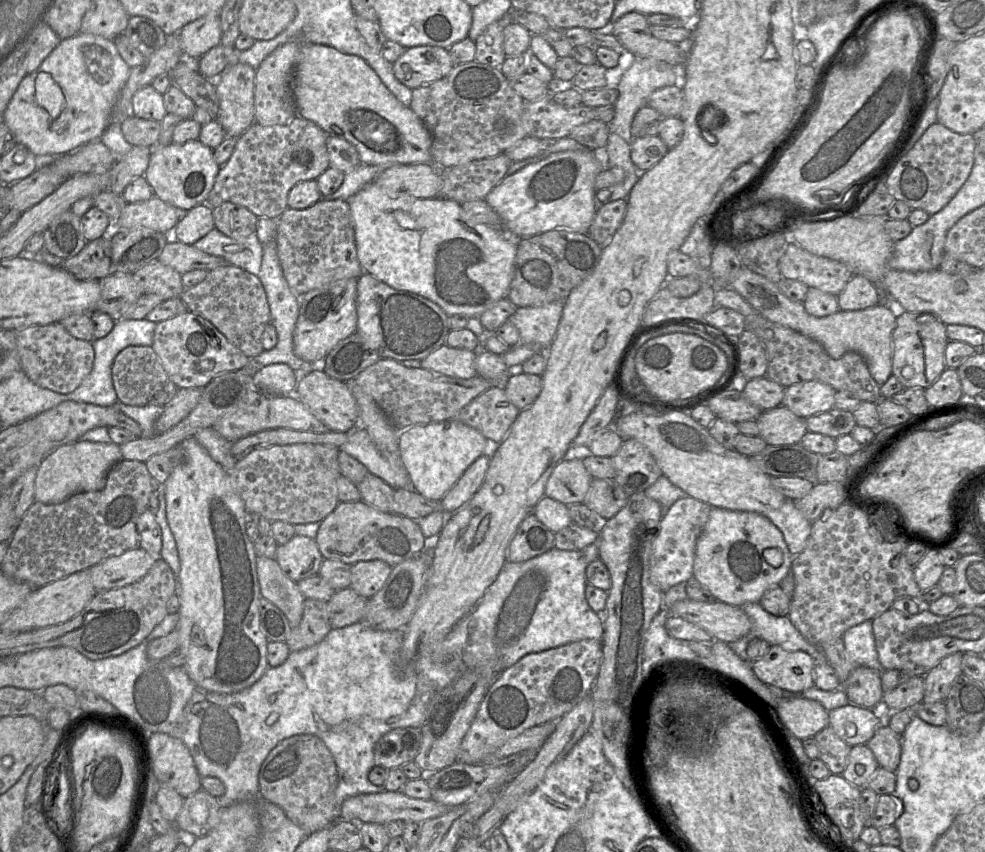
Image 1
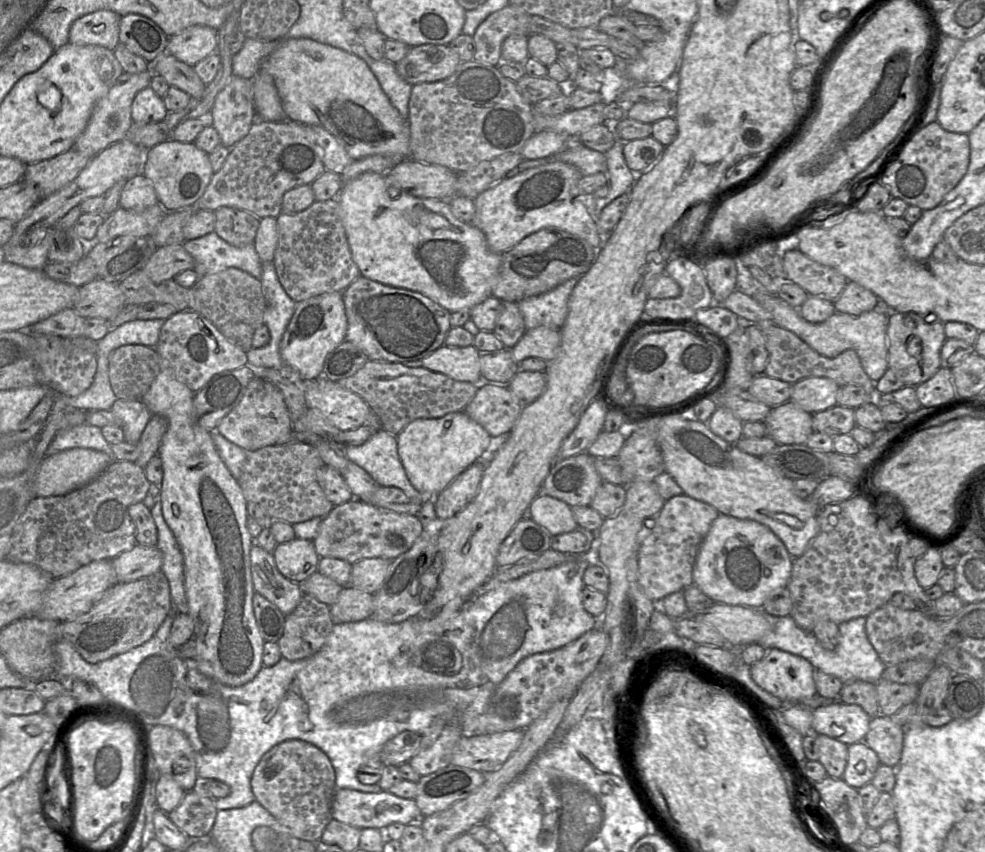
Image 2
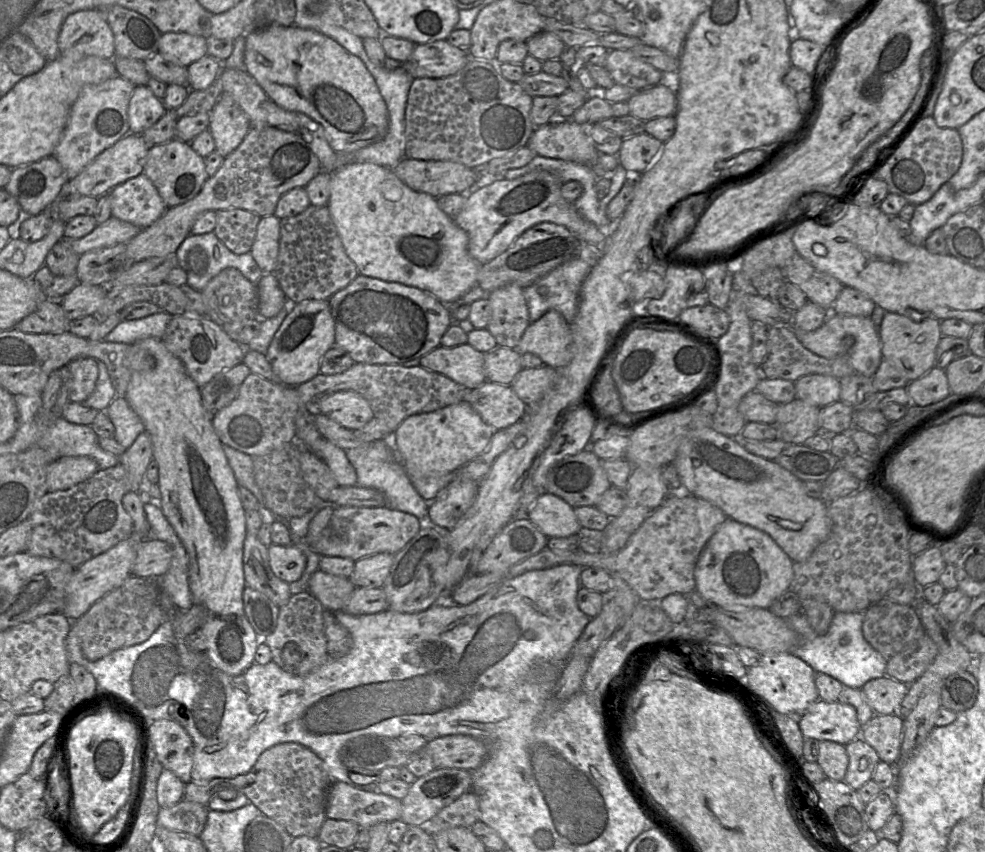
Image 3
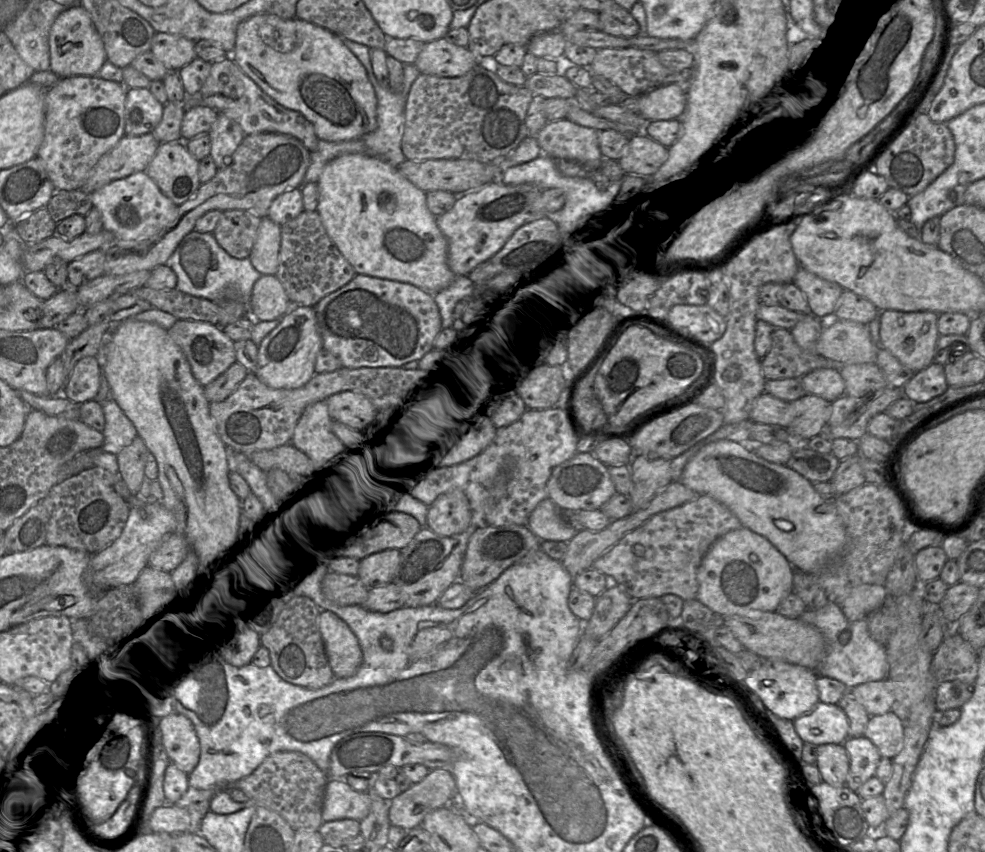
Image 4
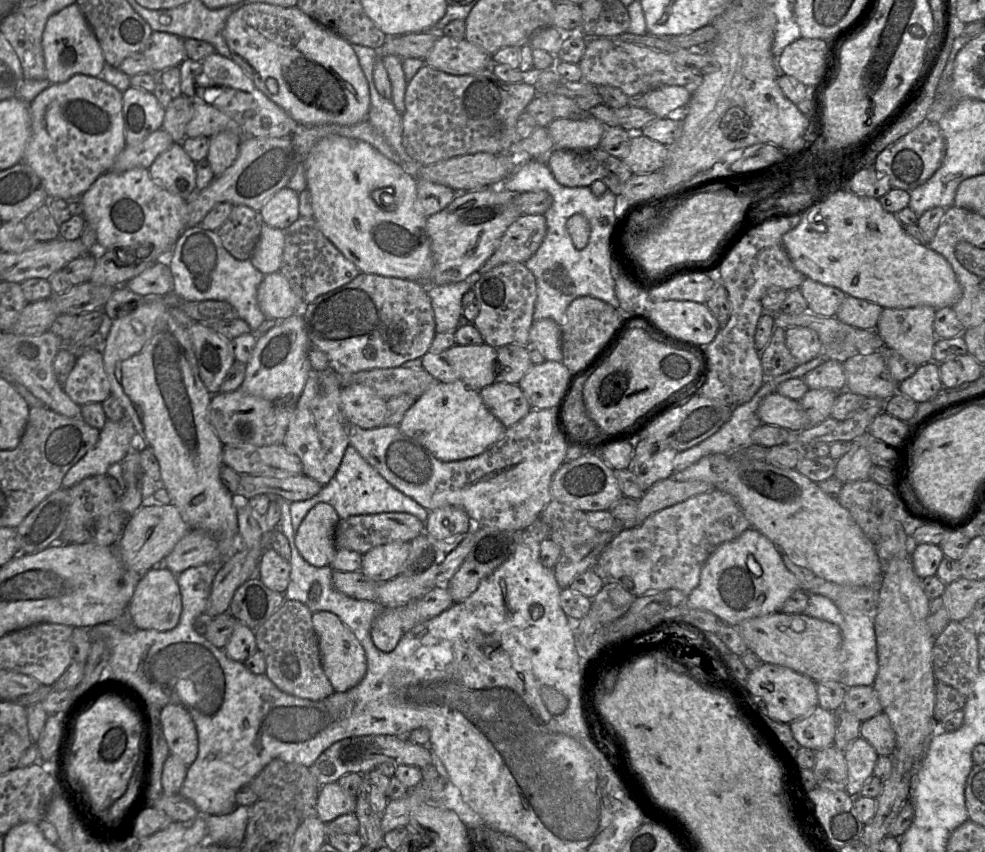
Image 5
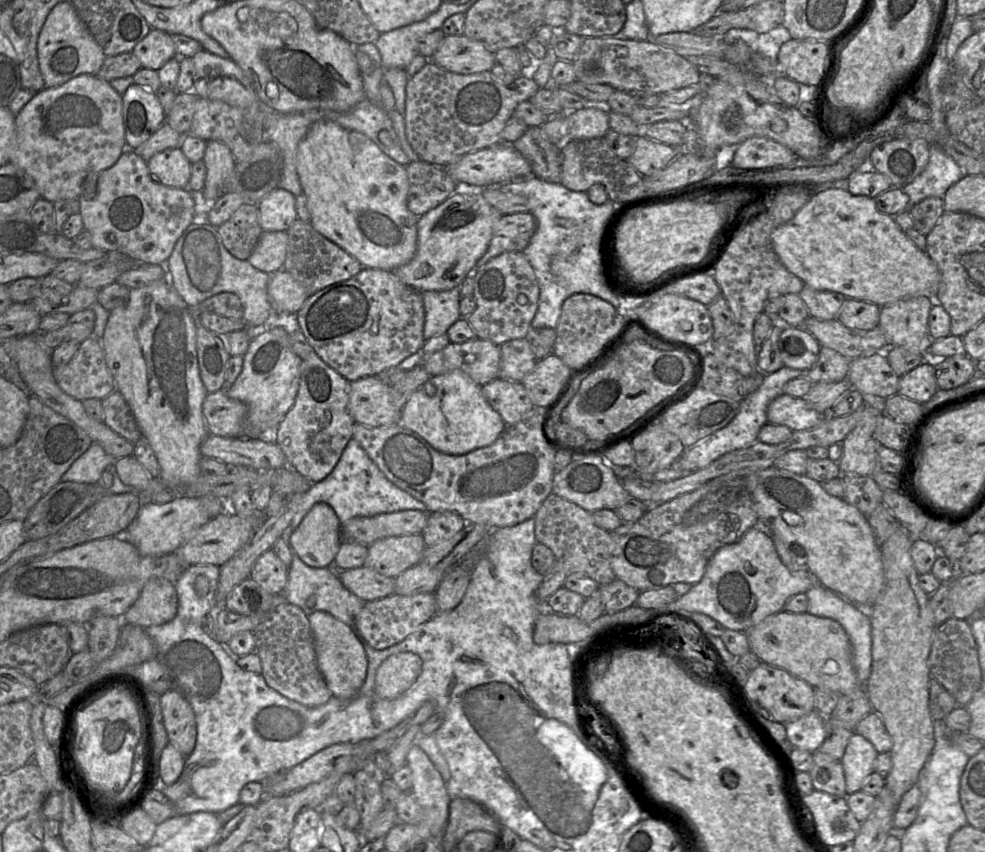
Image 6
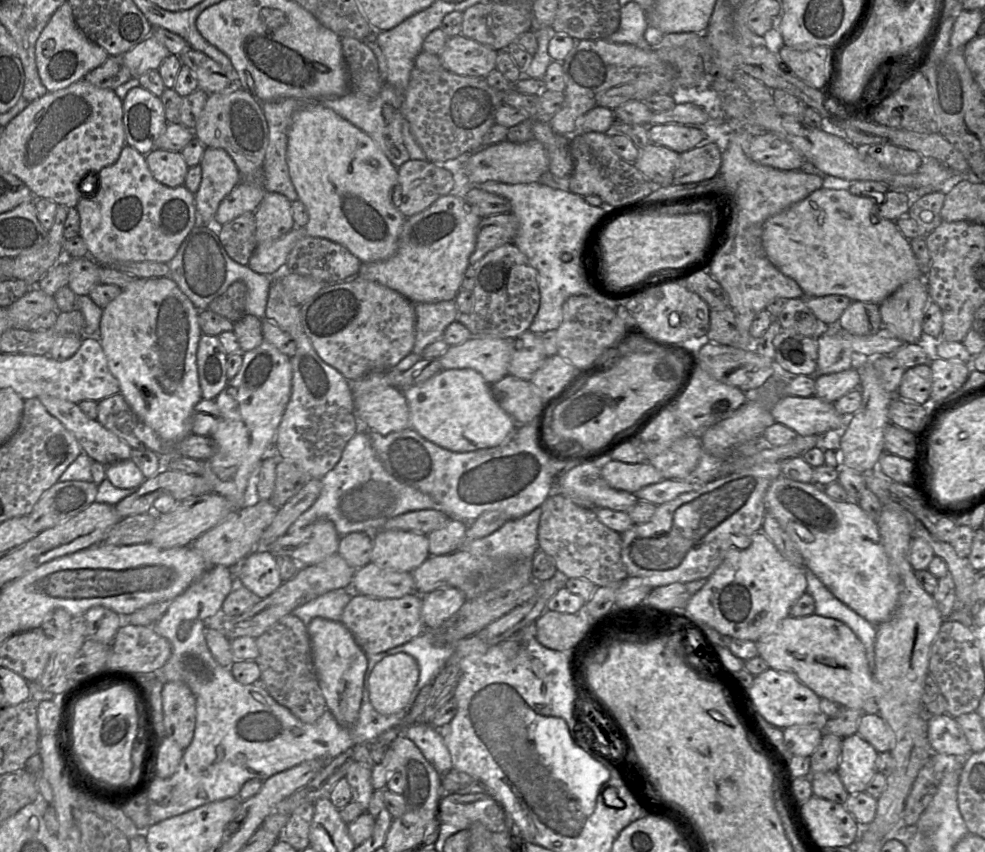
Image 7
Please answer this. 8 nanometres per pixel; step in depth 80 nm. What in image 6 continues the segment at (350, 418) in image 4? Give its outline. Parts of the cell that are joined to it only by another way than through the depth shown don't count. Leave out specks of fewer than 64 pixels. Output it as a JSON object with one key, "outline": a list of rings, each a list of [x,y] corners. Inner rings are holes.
{"outline":[[[378,377],[351,382],[349,412],[357,424],[370,428],[400,424],[402,409],[395,406],[392,386]]]}

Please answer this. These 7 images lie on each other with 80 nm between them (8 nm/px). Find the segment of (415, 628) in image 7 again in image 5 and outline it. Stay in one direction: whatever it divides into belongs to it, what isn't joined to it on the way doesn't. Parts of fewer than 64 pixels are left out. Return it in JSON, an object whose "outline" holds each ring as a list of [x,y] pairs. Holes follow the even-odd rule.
{"outline":[[[437,587],[406,605],[384,607],[372,623],[372,641],[379,650],[390,652],[406,632],[439,615],[453,604],[448,589]]]}

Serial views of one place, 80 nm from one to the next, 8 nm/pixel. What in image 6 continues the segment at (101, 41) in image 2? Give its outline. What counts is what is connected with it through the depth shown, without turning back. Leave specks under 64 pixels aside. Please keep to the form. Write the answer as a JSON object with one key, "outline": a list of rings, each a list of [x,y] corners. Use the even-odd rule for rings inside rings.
{"outline":[[[71,2],[58,3],[47,15],[37,40],[37,59],[46,88],[81,75],[97,75],[106,56]]]}

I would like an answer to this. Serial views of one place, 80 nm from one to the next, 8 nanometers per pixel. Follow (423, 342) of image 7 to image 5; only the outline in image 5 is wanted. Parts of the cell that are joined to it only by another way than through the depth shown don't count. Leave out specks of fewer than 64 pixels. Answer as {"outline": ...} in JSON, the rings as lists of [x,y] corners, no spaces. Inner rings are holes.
{"outline":[[[466,280],[428,288],[436,333],[455,332],[459,326],[470,323],[462,315],[462,298],[470,289],[472,285]]]}

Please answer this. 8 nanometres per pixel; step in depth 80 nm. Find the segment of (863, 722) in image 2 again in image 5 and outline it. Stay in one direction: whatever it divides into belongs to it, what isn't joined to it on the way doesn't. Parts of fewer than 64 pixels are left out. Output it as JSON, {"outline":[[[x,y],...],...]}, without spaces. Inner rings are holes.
{"outline":[[[819,705],[807,716],[790,723],[795,740],[801,747],[818,751],[833,746],[836,732],[836,712]]]}

